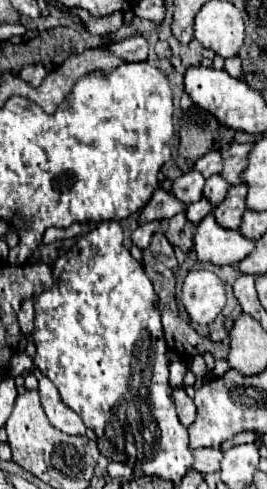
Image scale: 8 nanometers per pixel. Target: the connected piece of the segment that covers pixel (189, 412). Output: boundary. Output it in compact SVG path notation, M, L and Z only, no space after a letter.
M172 388L172 398L174 398L174 404L176 404L176 410L178 410L178 418L184 426L190 426L196 418L196 408L194 408L194 402L192 398L186 394L184 388Z

